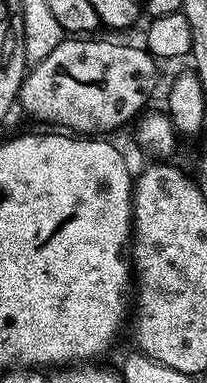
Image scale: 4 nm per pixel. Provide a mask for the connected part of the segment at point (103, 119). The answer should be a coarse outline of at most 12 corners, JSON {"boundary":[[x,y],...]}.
{"boundary":[[64,39],[31,65],[18,108],[111,135],[148,108],[146,48]]}

